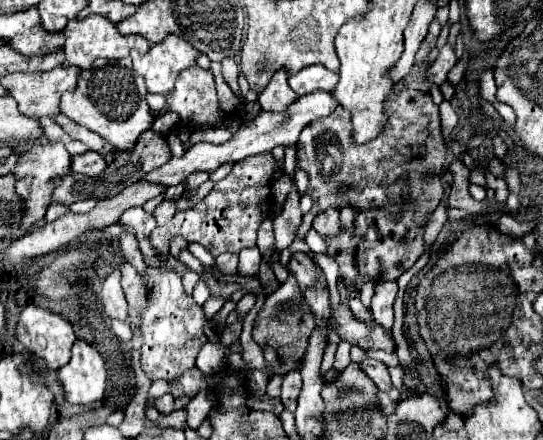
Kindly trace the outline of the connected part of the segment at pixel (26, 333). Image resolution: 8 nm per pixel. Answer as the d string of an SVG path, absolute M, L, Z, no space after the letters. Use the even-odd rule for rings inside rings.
M34 304L22 310L16 336L50 370L60 370L70 360L70 348L76 340L68 320Z

